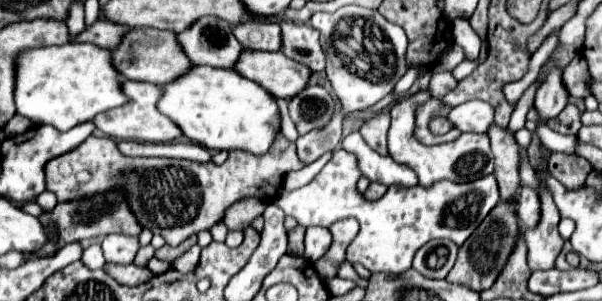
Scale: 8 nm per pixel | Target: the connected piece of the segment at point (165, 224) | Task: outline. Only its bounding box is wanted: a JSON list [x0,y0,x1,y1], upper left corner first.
[44,131,304,247]

